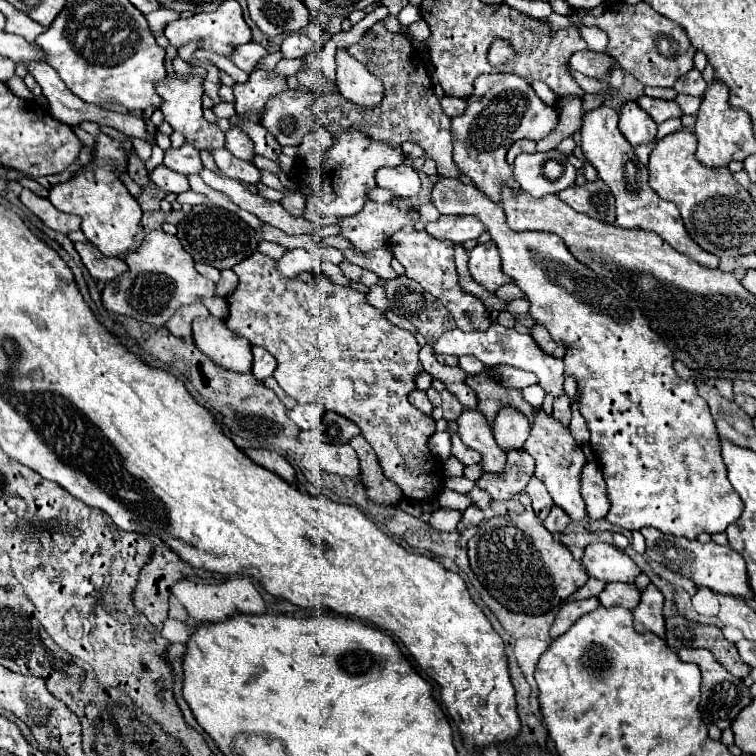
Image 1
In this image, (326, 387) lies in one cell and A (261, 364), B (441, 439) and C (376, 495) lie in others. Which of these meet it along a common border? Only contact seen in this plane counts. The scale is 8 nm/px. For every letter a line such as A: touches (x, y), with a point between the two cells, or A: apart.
A: touches (268, 352)
B: touches (430, 452)
C: touches (380, 465)

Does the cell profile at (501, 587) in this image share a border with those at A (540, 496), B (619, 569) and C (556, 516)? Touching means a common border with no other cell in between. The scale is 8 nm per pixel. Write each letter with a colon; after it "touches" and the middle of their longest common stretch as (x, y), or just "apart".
A: touches (537, 517)
B: touches (585, 569)
C: touches (546, 528)

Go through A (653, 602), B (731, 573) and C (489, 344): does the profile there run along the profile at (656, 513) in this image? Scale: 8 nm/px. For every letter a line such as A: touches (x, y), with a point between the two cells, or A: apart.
A: apart
B: touches (668, 533)
C: touches (563, 366)

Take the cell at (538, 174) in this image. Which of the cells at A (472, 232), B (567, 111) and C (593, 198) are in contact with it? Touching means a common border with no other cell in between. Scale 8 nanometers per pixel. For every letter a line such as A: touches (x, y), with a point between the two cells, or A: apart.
A: apart
B: touches (546, 150)
C: touches (565, 188)

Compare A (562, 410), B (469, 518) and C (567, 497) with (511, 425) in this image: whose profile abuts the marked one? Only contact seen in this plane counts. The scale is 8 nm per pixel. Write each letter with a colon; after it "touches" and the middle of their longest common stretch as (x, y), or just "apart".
A: apart
B: apart
C: touches (527, 437)

